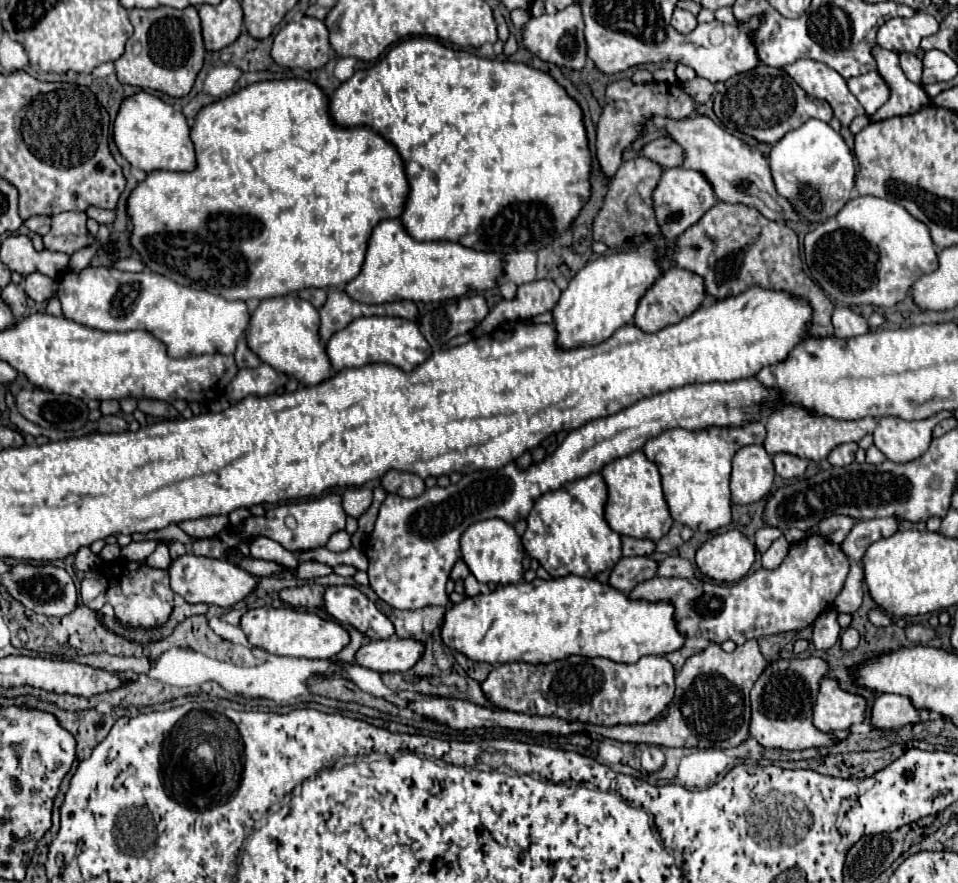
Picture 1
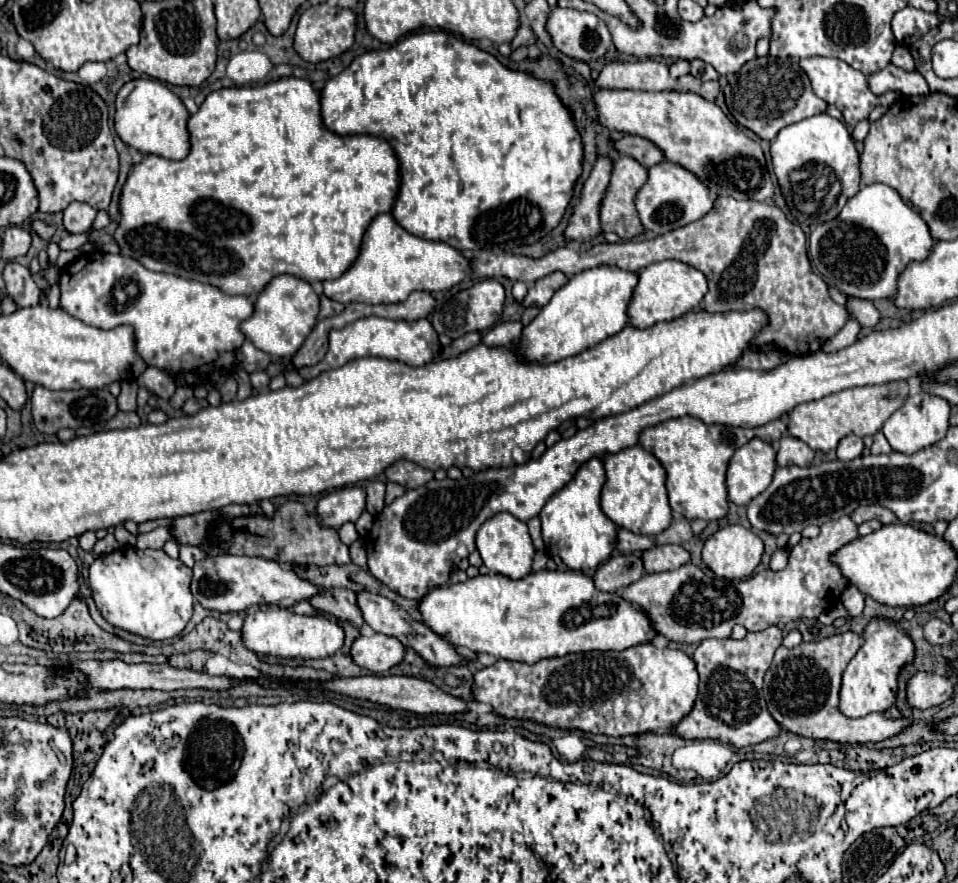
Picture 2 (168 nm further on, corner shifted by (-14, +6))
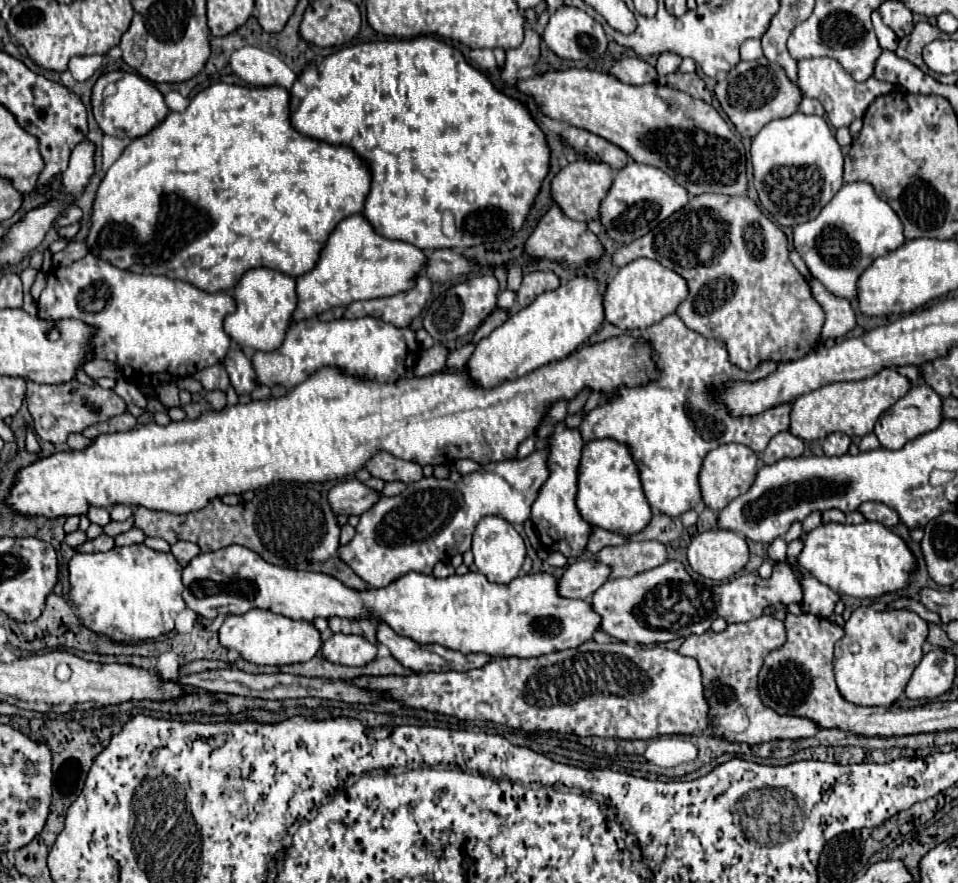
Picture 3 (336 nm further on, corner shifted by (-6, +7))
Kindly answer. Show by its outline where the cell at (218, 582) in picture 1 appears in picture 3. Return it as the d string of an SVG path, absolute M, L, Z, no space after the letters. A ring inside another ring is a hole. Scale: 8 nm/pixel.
M231 545L213 553L199 553L191 563L183 569L183 599L189 609L197 611L201 617L215 619L219 611L229 609L235 601L245 597L247 609L241 609L241 613L249 609L267 609L279 615L285 615L289 619L305 619L313 621L315 617L349 617L355 619L355 615L367 615L381 621L387 621L391 629L397 635L405 635L421 645L427 643L439 643L447 649L463 651L463 653L485 653L491 657L539 657L545 653L555 653L571 647L579 647L581 643L593 639L593 633L601 629L601 615L593 611L589 601L583 599L567 599L559 595L559 579L551 573L527 573L519 575L507 585L491 583L483 573L467 573L467 575L453 575L445 579L437 579L433 575L423 573L407 573L403 579L397 579L395 583L383 587L383 589L369 589L369 591L353 591L347 589L341 581L335 577L329 577L325 573L313 573L313 571L297 571L287 567L277 567L267 563L263 557L259 557L255 551Z

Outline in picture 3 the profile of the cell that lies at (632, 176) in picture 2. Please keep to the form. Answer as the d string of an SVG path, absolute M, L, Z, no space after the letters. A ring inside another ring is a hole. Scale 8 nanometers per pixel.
M581 157L561 169L561 173L553 179L551 193L553 193L555 203L565 211L567 217L571 217L575 221L585 221L585 223L599 221L601 219L601 215L599 215L601 201L607 197L607 193L613 185L613 179L615 179L615 171L607 163Z

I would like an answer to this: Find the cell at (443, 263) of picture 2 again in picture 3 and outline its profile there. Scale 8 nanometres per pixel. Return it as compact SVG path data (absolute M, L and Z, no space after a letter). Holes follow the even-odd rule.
M351 215L343 219L329 235L317 267L295 279L299 303L293 313L293 321L315 317L337 305L347 307L353 301L393 297L401 291L409 291L415 287L415 281L425 271L425 267L427 255L419 247L407 241L387 239L373 229L365 215Z

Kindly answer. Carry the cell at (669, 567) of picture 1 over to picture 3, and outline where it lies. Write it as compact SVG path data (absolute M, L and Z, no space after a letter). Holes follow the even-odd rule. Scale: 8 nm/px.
M627 541L621 547L605 547L597 553L601 563L613 567L611 577L633 577L637 573L659 567L667 561L667 549L663 543Z

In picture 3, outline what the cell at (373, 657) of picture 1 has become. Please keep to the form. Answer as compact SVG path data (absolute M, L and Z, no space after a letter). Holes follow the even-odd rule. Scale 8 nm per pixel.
M333 635L329 641L323 641L323 655L331 663L363 667L377 657L377 645L361 635Z

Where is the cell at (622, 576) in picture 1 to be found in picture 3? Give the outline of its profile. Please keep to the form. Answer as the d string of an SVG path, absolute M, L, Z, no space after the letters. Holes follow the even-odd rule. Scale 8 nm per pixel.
M579 559L571 563L559 579L559 595L569 599L591 599L609 579L611 567L597 559Z

